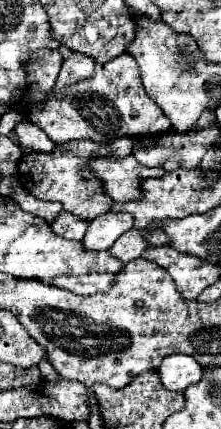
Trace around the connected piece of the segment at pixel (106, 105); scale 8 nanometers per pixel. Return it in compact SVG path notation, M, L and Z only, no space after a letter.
M127 52L113 58L113 62L97 64L93 78L71 84L61 94L49 92L49 98L41 108L27 110L27 118L37 124L55 144L79 138L107 144L121 136L145 142L149 138L159 138L171 128L171 122L167 122L163 110L159 110L159 106L147 98L143 82L139 82L139 66Z

